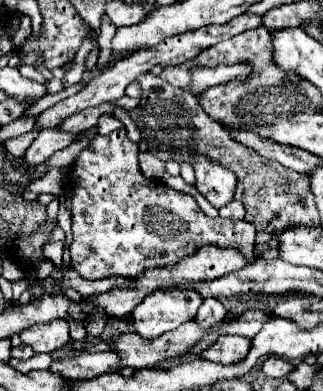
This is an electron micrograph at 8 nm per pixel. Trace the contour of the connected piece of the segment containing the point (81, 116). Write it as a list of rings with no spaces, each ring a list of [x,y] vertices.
[[[101,103],[97,107],[91,107],[91,109],[85,109],[85,111],[79,111],[71,117],[67,117],[61,125],[59,125],[59,131],[61,133],[71,133],[71,135],[79,135],[83,133],[85,129],[91,129],[93,125],[97,125],[97,119],[99,115],[103,113],[111,113],[111,103]]]

